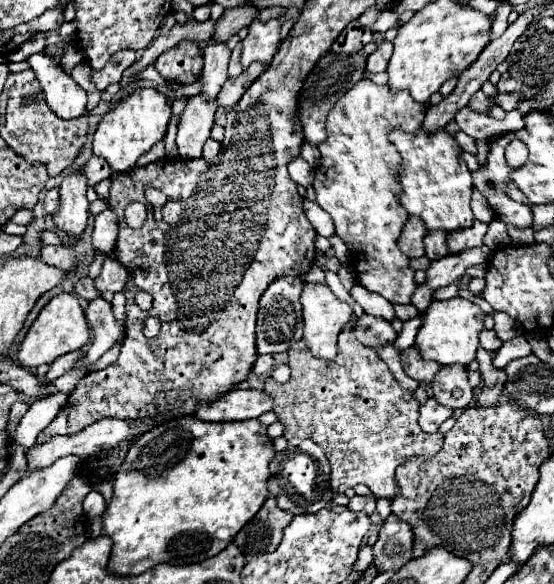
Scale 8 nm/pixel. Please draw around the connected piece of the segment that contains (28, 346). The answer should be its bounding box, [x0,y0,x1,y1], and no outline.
[18,293,90,369]

